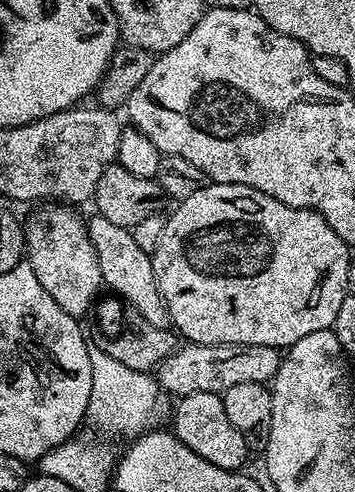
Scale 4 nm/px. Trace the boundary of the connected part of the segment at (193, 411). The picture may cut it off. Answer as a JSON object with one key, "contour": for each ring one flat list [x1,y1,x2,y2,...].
{"contour":[[197,391,197,395,178,398,174,402,169,425,175,437,181,439,189,451,201,455,201,459,205,459,205,463,213,463,213,467,233,473,242,470,248,463,249,450,245,438,241,436,241,431,237,431,237,427,233,427,229,415,225,415,225,403,220,394]]}

